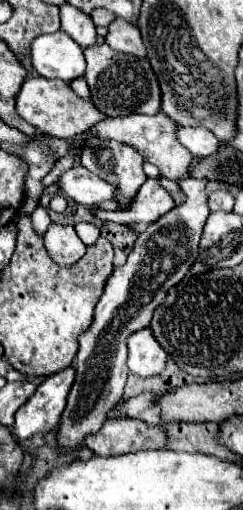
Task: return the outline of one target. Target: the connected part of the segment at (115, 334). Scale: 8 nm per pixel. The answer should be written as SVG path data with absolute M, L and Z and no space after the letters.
M184 179L180 187L186 193L184 205L170 209L138 235L126 265L114 269L106 281L104 295L96 305L92 325L78 339L80 349L74 359L76 381L70 389L68 403L56 433L58 447L66 453L84 445L86 435L96 433L108 419L108 413L120 403L128 377L126 339L134 331L150 325L154 309L166 299L170 287L174 287L188 273L190 265L198 257L202 227L210 215L208 195L204 193L206 179Z

